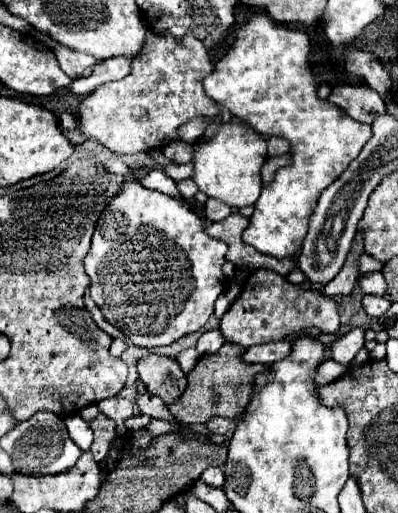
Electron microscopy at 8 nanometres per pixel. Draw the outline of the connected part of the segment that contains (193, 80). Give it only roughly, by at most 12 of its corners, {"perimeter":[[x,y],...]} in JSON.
{"perimeter":[[148,29],[120,81],[80,101],[76,131],[116,155],[160,149],[192,117],[208,51]]}

